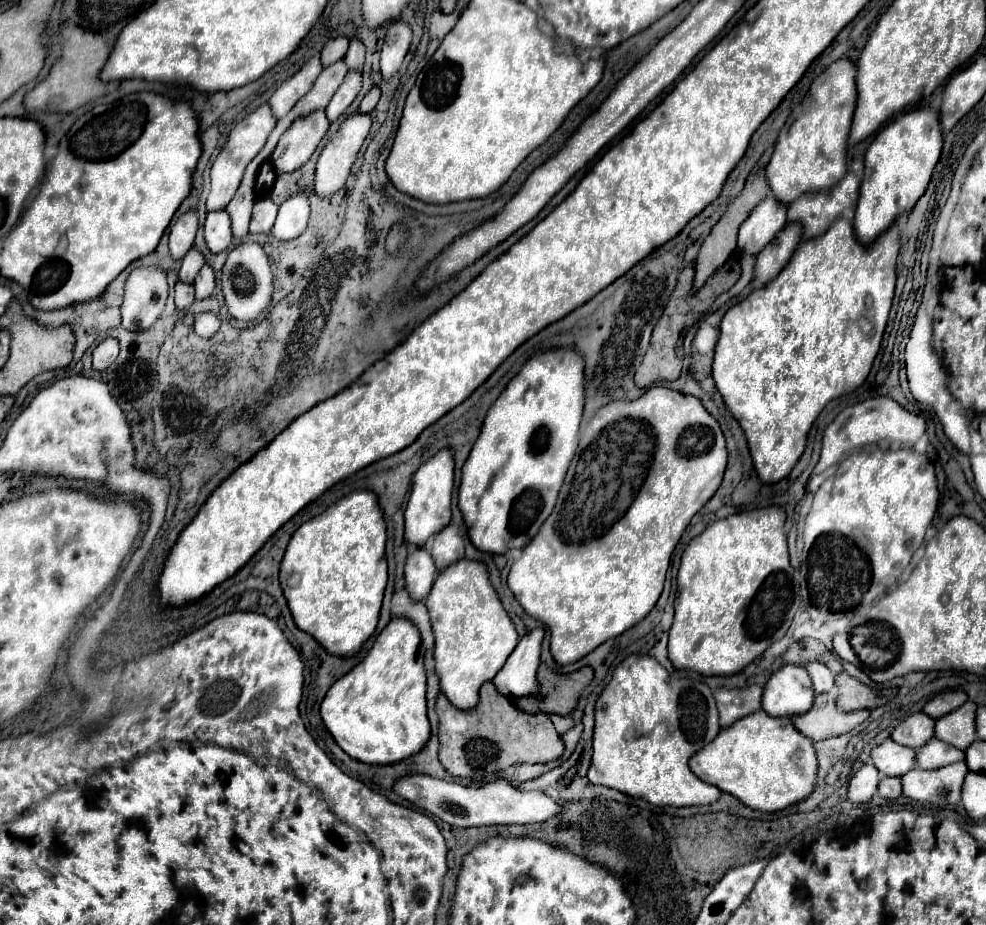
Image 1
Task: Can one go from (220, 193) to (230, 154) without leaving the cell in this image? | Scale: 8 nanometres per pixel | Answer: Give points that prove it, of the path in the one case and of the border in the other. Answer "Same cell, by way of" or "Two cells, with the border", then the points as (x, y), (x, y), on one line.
Same cell, by way of (224, 174)

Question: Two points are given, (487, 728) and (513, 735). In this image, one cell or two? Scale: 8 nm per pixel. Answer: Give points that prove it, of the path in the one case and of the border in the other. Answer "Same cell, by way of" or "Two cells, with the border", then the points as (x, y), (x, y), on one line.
Same cell, by way of (512, 737)

